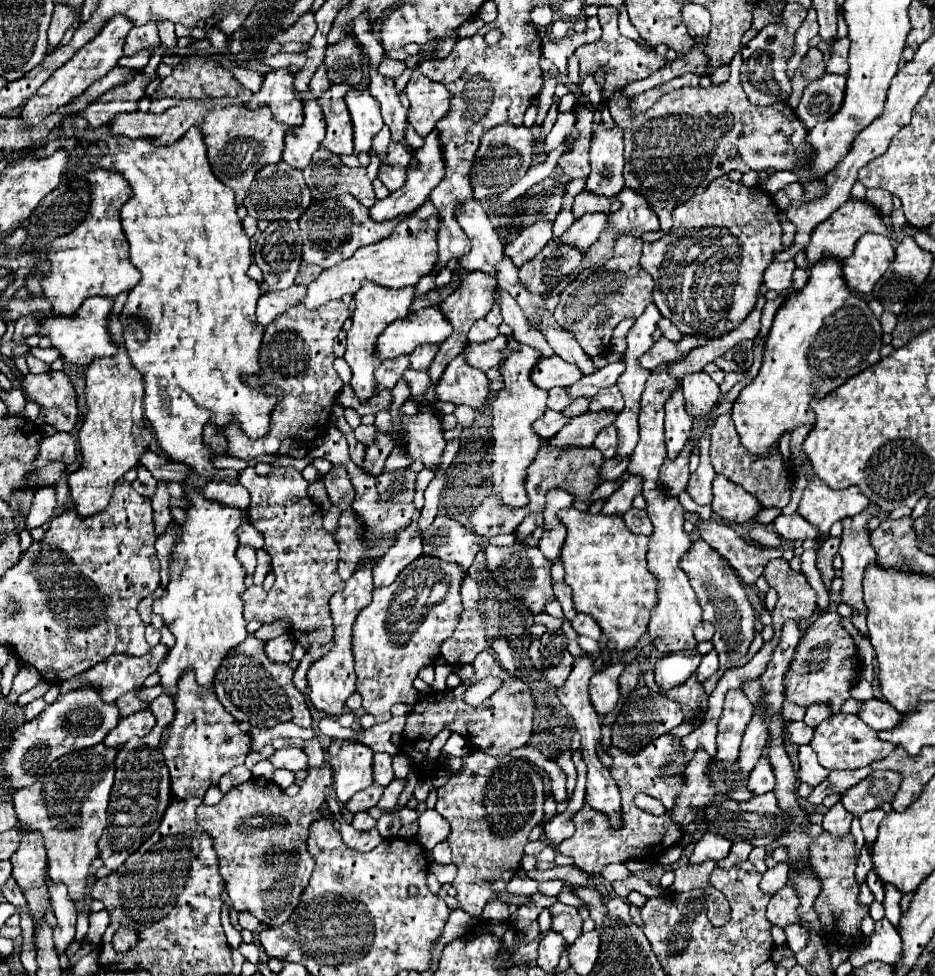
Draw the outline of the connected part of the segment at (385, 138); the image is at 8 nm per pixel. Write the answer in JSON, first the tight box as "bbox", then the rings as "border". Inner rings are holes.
{"bbox":[373,126,391,156],"border":[[[383,126],[383,130],[373,138],[373,148],[379,152],[379,156],[387,154],[387,144],[391,142],[391,132],[387,126]]]}

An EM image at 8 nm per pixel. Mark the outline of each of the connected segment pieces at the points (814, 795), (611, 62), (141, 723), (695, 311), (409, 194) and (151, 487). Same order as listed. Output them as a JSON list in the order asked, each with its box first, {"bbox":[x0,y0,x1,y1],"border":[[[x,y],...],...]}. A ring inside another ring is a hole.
[{"bbox":[807,766,873,806],"border":[[[867,766],[867,768],[859,768],[859,770],[855,770],[855,772],[833,770],[823,784],[819,784],[817,788],[813,788],[813,792],[811,792],[811,796],[809,796],[807,800],[809,800],[809,804],[819,806],[825,796],[829,796],[829,794],[843,794],[843,792],[849,790],[851,786],[867,780],[867,778],[871,776],[871,772],[873,772],[873,770],[871,770],[869,766]]]},{"bbox":[575,6,667,100],"border":[[[601,6],[597,18],[599,18],[601,28],[603,28],[601,38],[597,42],[591,42],[591,44],[585,44],[585,46],[577,48],[575,54],[577,54],[579,66],[581,66],[581,70],[579,70],[581,82],[583,82],[583,78],[595,76],[595,72],[603,70],[603,74],[605,74],[603,86],[601,86],[603,100],[609,100],[609,96],[613,96],[623,86],[627,86],[631,82],[637,82],[637,80],[643,80],[643,78],[647,78],[649,74],[653,74],[655,70],[659,70],[659,68],[663,68],[667,64],[665,56],[661,56],[657,52],[647,52],[637,42],[621,36],[621,32],[617,28],[617,8],[613,8],[613,6]]]},{"bbox":[103,710,155,748],"border":[[[141,710],[137,714],[121,718],[117,728],[107,734],[103,744],[111,746],[111,748],[121,748],[129,738],[143,736],[143,734],[151,732],[153,726],[155,726],[155,716],[151,714],[151,710]]]},{"bbox":[641,176,783,338],"border":[[[719,176],[701,196],[695,196],[673,210],[673,228],[661,240],[643,244],[641,266],[655,282],[653,302],[663,318],[675,322],[683,334],[721,338],[751,314],[763,284],[763,272],[779,250],[783,250],[781,224],[777,222],[773,198],[761,188],[749,188],[741,182],[731,182],[727,176]]]},{"bbox":[369,130,445,222],"border":[[[435,130],[425,138],[425,146],[421,150],[415,152],[417,160],[419,160],[419,166],[417,168],[409,168],[407,170],[407,182],[401,190],[397,192],[391,192],[385,200],[377,200],[375,206],[369,210],[371,218],[375,218],[377,222],[385,222],[385,220],[393,220],[397,216],[409,216],[411,212],[415,212],[431,194],[431,190],[441,182],[443,174],[445,174],[445,168],[443,168],[443,154],[439,150],[439,136],[435,134]]]},{"bbox":[139,466,157,500],"border":[[[139,466],[139,482],[145,486],[145,498],[151,500],[151,494],[155,492],[155,484],[157,480],[151,476],[151,472],[147,472],[147,468]]]}]

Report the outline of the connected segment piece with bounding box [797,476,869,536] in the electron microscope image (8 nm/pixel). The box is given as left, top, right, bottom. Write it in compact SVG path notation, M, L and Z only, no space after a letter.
M815 476L803 490L797 512L807 522L817 526L823 536L829 536L831 524L863 512L867 504L869 500L861 494L857 486L849 486L845 490L831 490L821 478Z

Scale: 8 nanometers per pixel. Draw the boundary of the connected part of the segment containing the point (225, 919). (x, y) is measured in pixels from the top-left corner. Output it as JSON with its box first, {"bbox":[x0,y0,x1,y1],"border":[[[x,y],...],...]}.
{"bbox":[221,903,242,949],"border":[[[223,903],[223,908],[221,910],[221,922],[229,946],[236,949],[242,943],[242,937],[240,935],[240,932],[237,931],[231,924],[228,909],[228,905],[226,903]]]}

